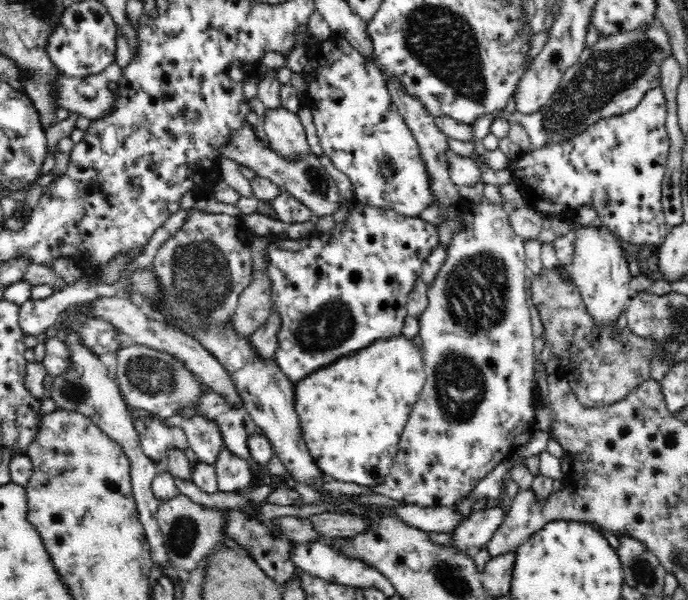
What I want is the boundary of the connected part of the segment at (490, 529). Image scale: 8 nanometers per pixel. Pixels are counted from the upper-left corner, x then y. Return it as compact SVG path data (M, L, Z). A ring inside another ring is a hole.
M508 502L501 506L500 504L482 510L473 511L472 514L464 521L461 522L452 532L452 542L453 546L456 548L459 548L460 550L463 550L464 552L470 553L473 548L478 548L479 550L483 551L485 550L485 546L492 538L492 535L502 526L502 523L504 522L505 516L507 515L508 510Z

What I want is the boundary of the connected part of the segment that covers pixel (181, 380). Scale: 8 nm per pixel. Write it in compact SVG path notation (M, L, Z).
M122 346L117 352L116 379L129 407L146 410L164 420L178 415L180 408L194 404L200 394L200 380L182 362L147 346Z

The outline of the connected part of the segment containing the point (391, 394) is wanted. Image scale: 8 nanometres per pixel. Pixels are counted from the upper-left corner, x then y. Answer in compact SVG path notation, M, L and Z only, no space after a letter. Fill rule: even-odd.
M402 334L381 338L354 356L310 374L296 386L296 412L310 454L324 474L370 488L389 475L408 414L425 385L420 346Z

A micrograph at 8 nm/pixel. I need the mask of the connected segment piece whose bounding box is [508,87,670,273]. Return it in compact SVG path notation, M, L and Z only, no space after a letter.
M660 87L650 90L634 110L614 115L587 126L580 134L550 142L542 148L532 149L521 157L511 159L508 169L514 174L526 206L543 215L573 216L578 207L590 205L596 211L598 226L606 227L618 238L630 244L644 244L649 251L647 266L657 272L658 259L653 251L664 242L669 233L662 211L662 180L666 174L666 161L670 150L670 138L666 131L666 98Z

